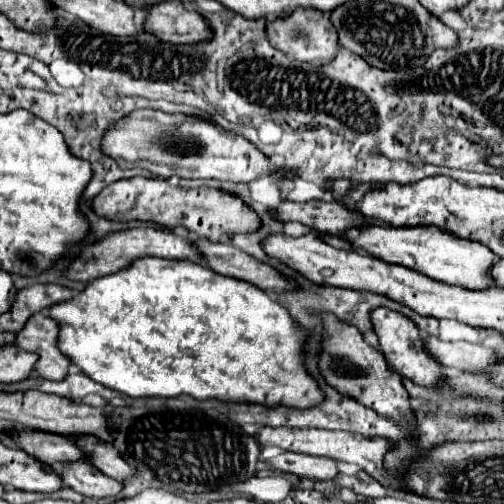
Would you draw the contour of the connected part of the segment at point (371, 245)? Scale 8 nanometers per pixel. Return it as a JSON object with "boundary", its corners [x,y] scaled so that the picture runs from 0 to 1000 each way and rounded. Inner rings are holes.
{"boundary":[[[722,446],[710,466],[694,466],[690,478],[702,494],[726,494],[742,510],[770,522],[790,522],[829,542],[849,546],[853,554],[881,558],[889,565],[909,565],[925,573],[964,573],[976,569],[976,530],[988,522],[988,510],[956,482],[913,474],[897,462],[873,458],[865,450],[758,450],[758,446]]]}

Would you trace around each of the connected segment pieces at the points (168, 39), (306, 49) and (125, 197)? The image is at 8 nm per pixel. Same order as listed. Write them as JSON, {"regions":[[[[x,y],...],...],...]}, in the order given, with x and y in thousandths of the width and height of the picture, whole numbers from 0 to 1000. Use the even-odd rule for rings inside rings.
{"regions":[[[[325,2],[298,18],[286,42],[294,65],[306,65],[325,85],[397,89],[421,77],[421,58],[393,22],[369,22],[357,2]]],[[[587,18],[571,38],[544,38],[528,46],[528,65],[532,77],[540,85],[540,93],[556,97],[560,105],[567,105],[571,113],[587,117],[587,121],[635,121],[635,129],[659,125],[659,117],[667,113],[675,85],[671,85],[671,62],[659,50],[655,34],[635,26],[635,22],[611,22],[611,18]]],[[[262,351],[242,355],[214,367],[190,399],[183,399],[187,419],[202,431],[226,438],[302,438],[321,450],[369,450],[385,470],[413,474],[433,482],[440,470],[460,470],[468,462],[504,462],[516,454],[520,438],[512,423],[492,411],[472,387],[452,383],[444,375],[421,371],[393,371],[393,375],[365,375],[341,371],[329,355],[294,355],[294,351]]]]}

